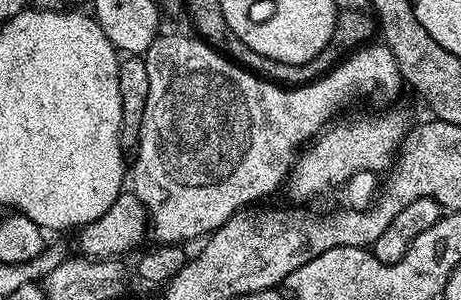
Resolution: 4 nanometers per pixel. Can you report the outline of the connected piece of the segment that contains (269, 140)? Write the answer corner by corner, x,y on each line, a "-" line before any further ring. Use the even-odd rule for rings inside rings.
160,33
159,37
153,40
153,44
145,55
147,67
149,68
149,100
145,104
145,117
141,119
141,132
139,133
139,149
134,151
135,163
129,166
129,186
146,208
149,215
150,225
153,227
153,238
159,244
174,243
188,244
194,238
206,239
214,230
221,228
238,210
250,207
258,198
271,194
275,189
286,183
292,166
301,151
316,136
323,133
325,127
340,113
342,106
347,106
351,98
359,98
362,94
384,94
391,98
399,89
404,89
405,83
399,68
394,60
393,52
384,44
378,46
367,46
364,50
356,52
352,58
344,60
340,66
332,65
330,70
322,78
316,79
307,85
296,85
288,88
286,85
269,82
260,78
258,74
252,74
250,70
236,64
232,59
222,55
214,46
200,40
198,37
186,38
183,34

